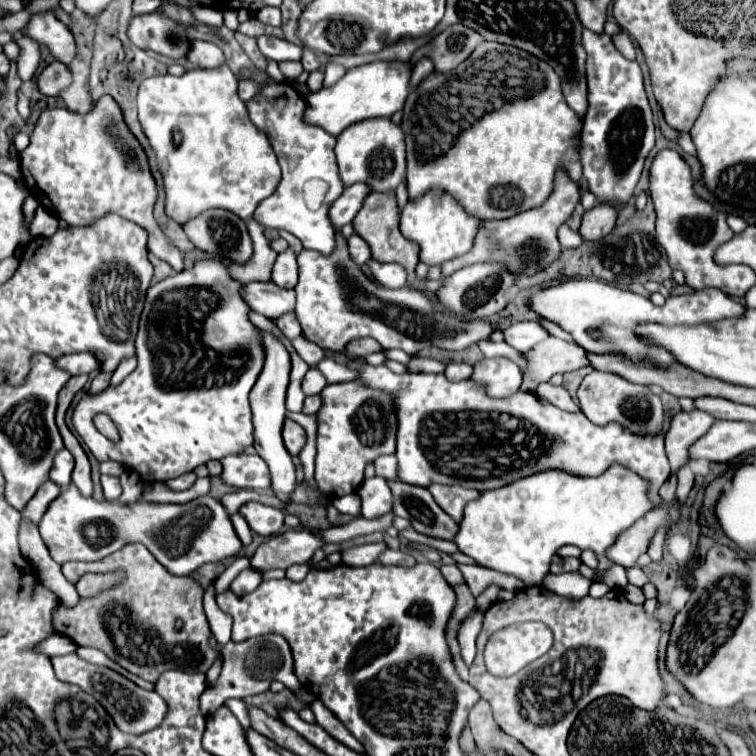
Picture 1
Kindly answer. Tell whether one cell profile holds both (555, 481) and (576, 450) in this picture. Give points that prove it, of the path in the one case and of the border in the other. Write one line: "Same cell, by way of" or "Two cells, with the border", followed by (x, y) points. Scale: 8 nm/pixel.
Two cells, with the border (516, 482), (521, 481), (522, 478), (547, 472), (548, 470), (559, 470), (560, 472), (580, 478), (598, 477), (613, 465)

